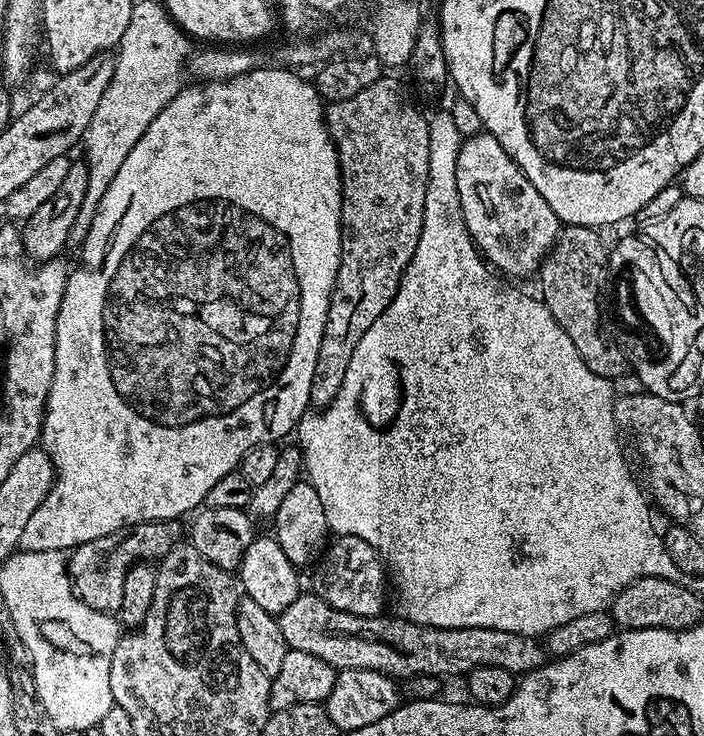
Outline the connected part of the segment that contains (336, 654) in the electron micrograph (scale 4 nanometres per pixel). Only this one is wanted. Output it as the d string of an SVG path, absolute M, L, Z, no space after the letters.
M308 590L298 595L294 602L278 615L282 638L286 638L289 649L302 654L314 654L322 658L331 668L365 668L381 672L393 678L408 676L460 676L472 672L478 666L498 666L514 674L530 674L535 668L541 668L546 662L545 645L537 637L514 634L510 630L494 630L486 626L469 628L431 628L429 624L415 624L399 615L381 614L378 616L358 616L349 612L339 612L326 600Z

